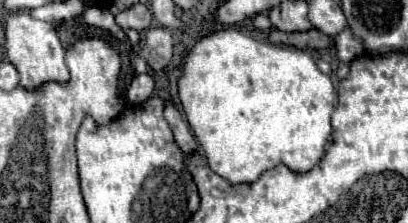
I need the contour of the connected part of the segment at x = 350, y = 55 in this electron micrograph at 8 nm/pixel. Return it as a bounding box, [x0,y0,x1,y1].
[334,27,364,63]

